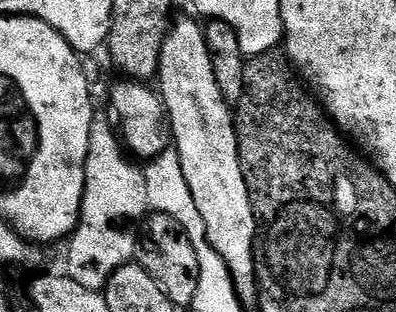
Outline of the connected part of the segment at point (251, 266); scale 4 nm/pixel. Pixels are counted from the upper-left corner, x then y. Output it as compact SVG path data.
M197 21L176 22L172 26L162 53L159 91L171 116L172 130L177 131L175 148L182 157L195 207L203 215L208 244L213 244L212 248L225 261L236 282L236 292L243 295L257 289L259 257L253 252L259 249L259 218L241 159L235 113L219 85L206 30Z

